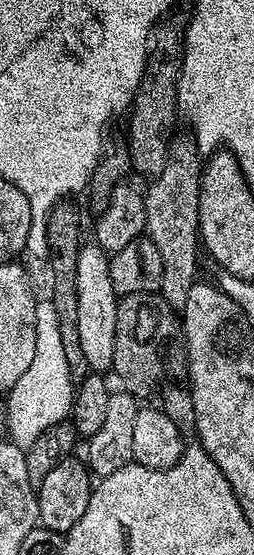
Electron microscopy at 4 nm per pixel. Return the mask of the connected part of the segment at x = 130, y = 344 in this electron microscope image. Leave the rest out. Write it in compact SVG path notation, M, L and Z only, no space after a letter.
M160 292L130 294L118 300L118 322L114 326L114 362L111 371L125 380L127 391L143 398L148 388L140 375L144 368L156 368L160 360L156 351L167 336L178 332L178 312L171 308Z

